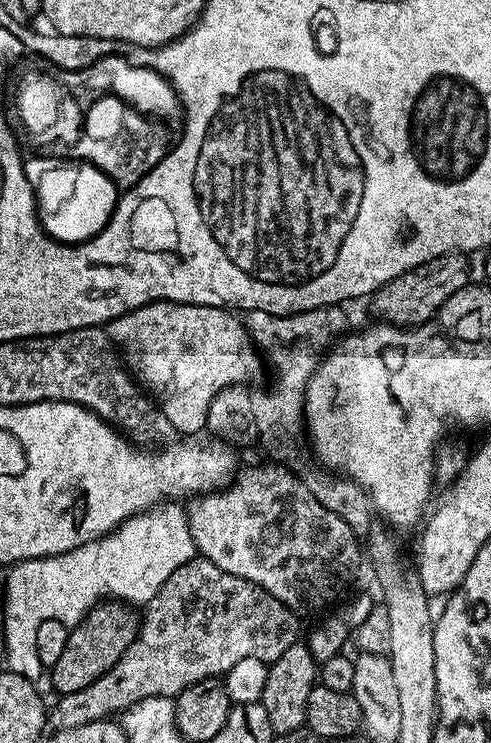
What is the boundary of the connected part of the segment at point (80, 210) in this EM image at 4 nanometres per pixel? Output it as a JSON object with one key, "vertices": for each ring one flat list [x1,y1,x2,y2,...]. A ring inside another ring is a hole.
{"vertices":[[27,159,27,179,36,195,37,216,48,236,60,243,84,243,103,230,116,208,118,189,96,166,58,159]]}

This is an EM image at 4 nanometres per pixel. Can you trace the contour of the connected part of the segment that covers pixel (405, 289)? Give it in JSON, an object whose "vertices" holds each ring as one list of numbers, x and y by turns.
{"vertices":[[448,252,433,260,422,262,420,268,410,270,406,274,398,274,390,282,386,282,370,297,372,308,385,324,395,324,397,328,414,328,417,324,425,324,433,319,436,311,445,304,458,290,468,287,469,257,463,252]]}

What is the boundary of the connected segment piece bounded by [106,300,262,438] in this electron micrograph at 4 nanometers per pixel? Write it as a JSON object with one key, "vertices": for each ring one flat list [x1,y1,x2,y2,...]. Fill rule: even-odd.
{"vertices":[[155,300,152,304,147,304,141,308,136,308,132,312,122,314,118,318,114,318,106,325,108,337,116,345,119,355,122,357,123,363,130,369,131,375,143,386,143,389,151,396,151,399,160,407,162,414,166,414,166,418,170,418,170,426,177,433,185,432,185,437,192,438,195,432,204,432,206,428,206,410,210,410,210,402,214,402,214,394,218,394,218,390,222,390,227,384,243,384,247,385,248,380,252,380,260,372,260,364,262,368,262,356,255,344,252,342,252,336,248,333,245,321,240,320,235,311,229,310,223,306,215,308,214,306,198,306,197,304,179,304,178,302,170,302,169,300]]}

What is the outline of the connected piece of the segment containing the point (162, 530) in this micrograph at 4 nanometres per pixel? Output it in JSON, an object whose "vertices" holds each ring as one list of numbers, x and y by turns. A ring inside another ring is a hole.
{"vertices":[[165,502,156,505,155,508,149,508,146,512,138,512,125,520,119,528,108,533,106,536,100,537,98,540,92,540,89,544,78,546,74,550,70,550,66,554,58,554,57,556,46,556,43,560,22,560,18,564,13,564,7,569,8,581,4,584,4,656,8,659,6,664,7,671,25,676,30,681,39,681,40,668,42,661,38,658,38,626,42,626,42,622,47,620,57,620,69,626,75,626,82,622,82,618,88,615,97,604,107,601,111,598,116,602,123,602,129,606,147,606,154,598,154,594,162,586,162,582,166,582,166,578,170,578,170,574,174,574,174,570,178,570,178,566,182,566,186,562,190,562,197,555,196,543,190,534,190,522,185,505,180,502]]}

